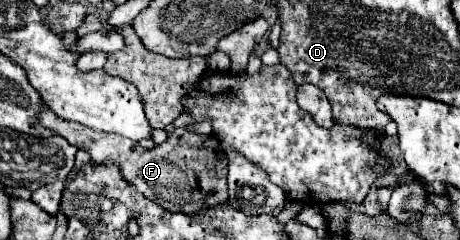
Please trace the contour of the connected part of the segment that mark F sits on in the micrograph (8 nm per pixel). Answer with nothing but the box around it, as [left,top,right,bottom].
[40,108,228,214]

